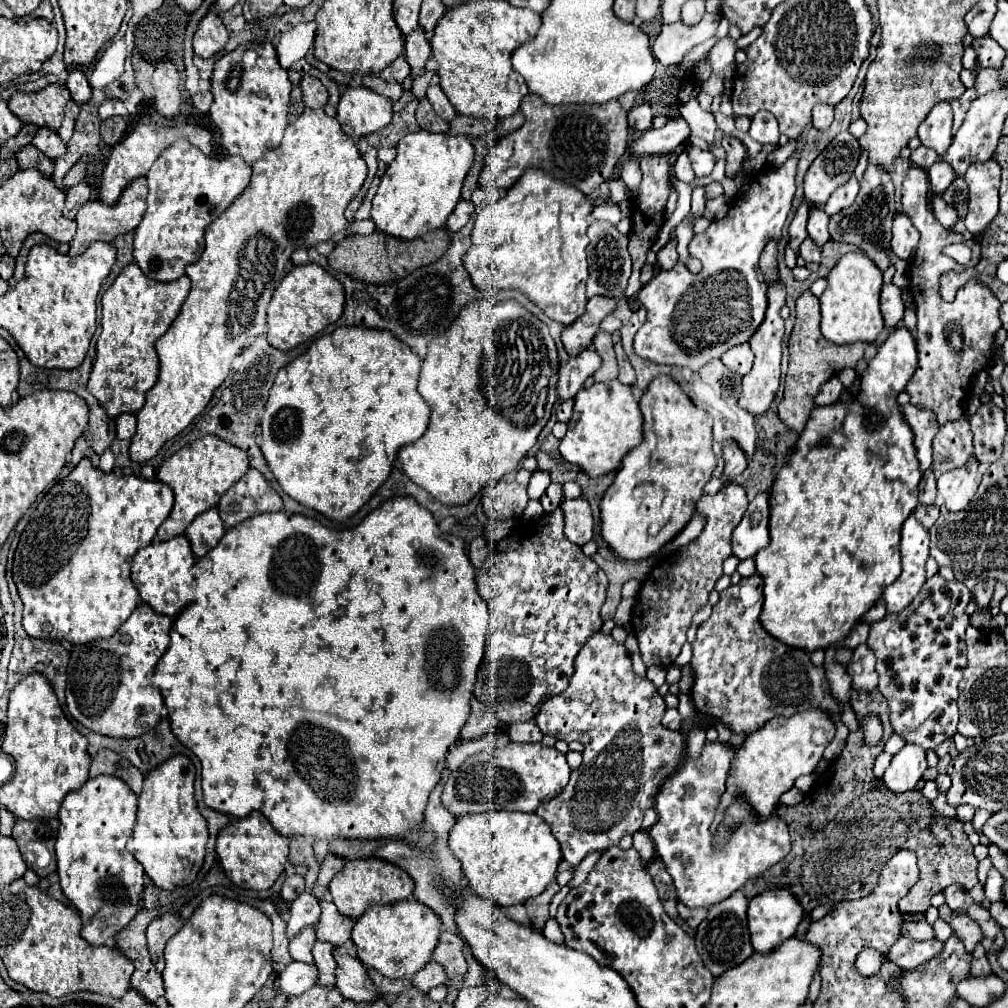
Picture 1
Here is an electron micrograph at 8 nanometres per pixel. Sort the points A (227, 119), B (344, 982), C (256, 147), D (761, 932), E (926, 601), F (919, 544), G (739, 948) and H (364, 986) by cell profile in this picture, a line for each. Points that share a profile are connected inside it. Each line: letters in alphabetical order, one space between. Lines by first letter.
A C
B H
D
E
F
G

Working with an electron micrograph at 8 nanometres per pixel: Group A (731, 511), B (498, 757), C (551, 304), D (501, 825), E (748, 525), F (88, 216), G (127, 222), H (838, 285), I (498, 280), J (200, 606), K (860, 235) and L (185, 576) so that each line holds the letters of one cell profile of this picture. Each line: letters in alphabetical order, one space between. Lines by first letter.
A
B
C I
D
E
F G
H
J
K
L

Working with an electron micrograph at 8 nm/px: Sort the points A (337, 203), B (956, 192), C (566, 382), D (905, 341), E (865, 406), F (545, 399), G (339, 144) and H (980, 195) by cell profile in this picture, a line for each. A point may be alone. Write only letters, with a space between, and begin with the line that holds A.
A G
B
C
D E
F
H

